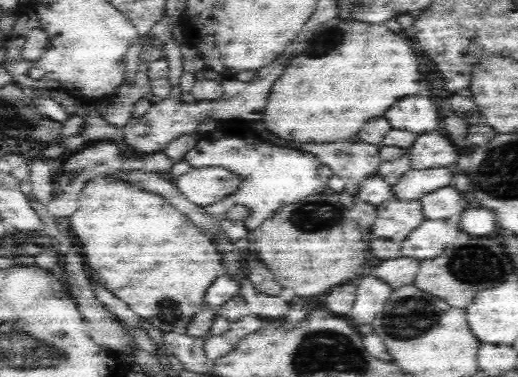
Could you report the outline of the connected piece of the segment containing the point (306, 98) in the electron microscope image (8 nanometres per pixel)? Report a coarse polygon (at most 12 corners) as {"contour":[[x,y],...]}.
{"contour":[[329,20],[262,111],[289,140],[359,134],[421,88],[384,24]]}

